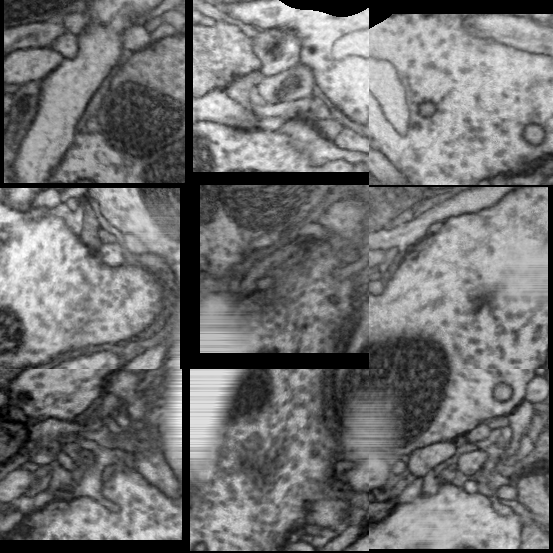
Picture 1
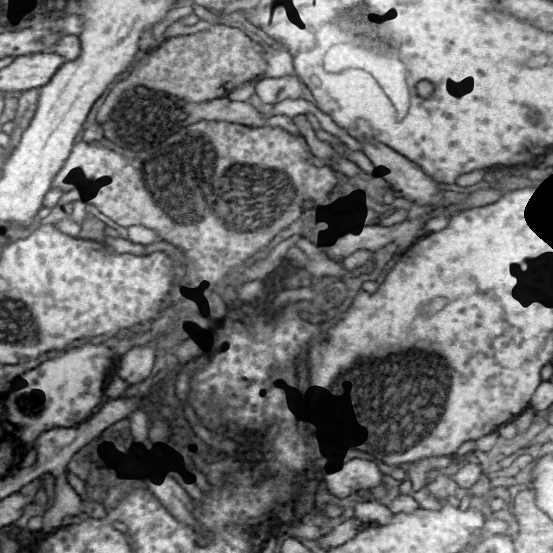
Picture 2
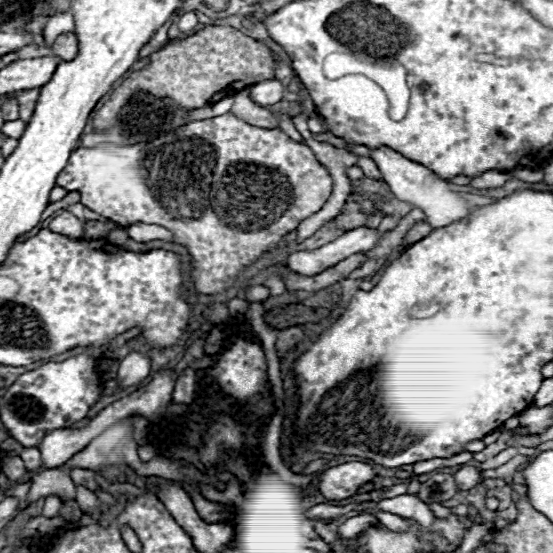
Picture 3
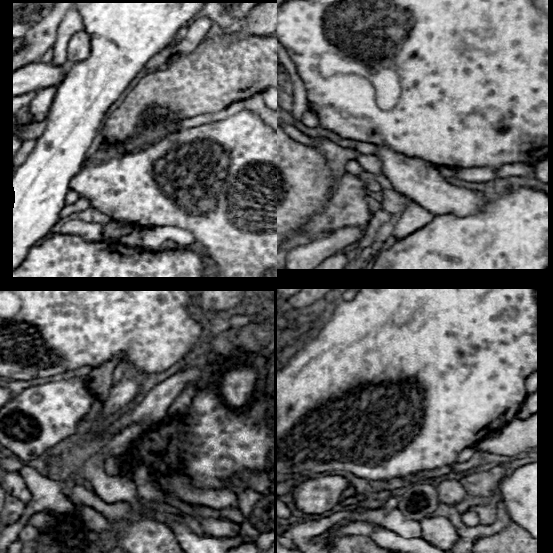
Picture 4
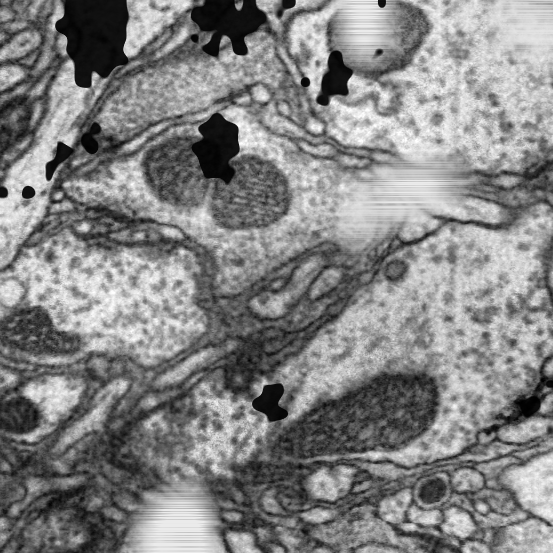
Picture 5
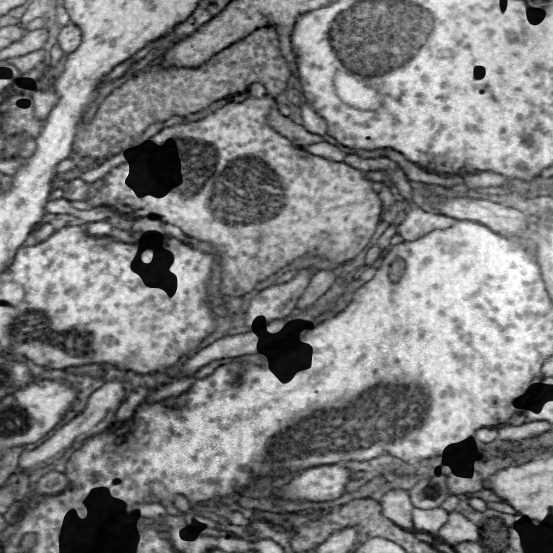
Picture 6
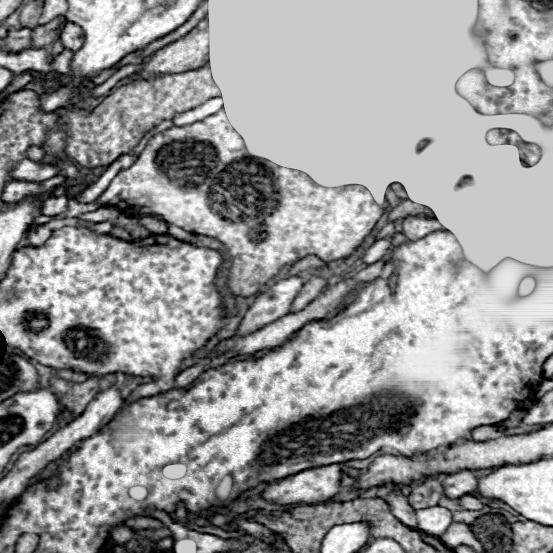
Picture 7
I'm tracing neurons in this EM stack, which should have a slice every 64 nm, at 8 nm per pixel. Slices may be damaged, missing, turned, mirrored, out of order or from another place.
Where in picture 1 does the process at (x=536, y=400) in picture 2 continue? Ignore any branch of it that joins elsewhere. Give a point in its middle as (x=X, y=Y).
(x=539, y=391)

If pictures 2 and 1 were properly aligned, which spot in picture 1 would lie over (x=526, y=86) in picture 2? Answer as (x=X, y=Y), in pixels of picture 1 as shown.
(x=524, y=105)

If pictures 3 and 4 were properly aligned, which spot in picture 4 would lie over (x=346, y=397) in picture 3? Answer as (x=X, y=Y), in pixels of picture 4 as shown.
(x=329, y=409)

